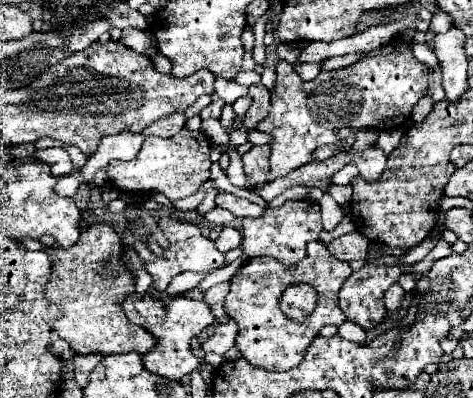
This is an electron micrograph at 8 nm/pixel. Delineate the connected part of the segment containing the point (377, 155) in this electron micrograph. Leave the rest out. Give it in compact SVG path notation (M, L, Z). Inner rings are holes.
M368 148L362 154L356 156L356 166L360 170L360 174L372 182L378 180L386 168L386 156L378 150L378 148Z

